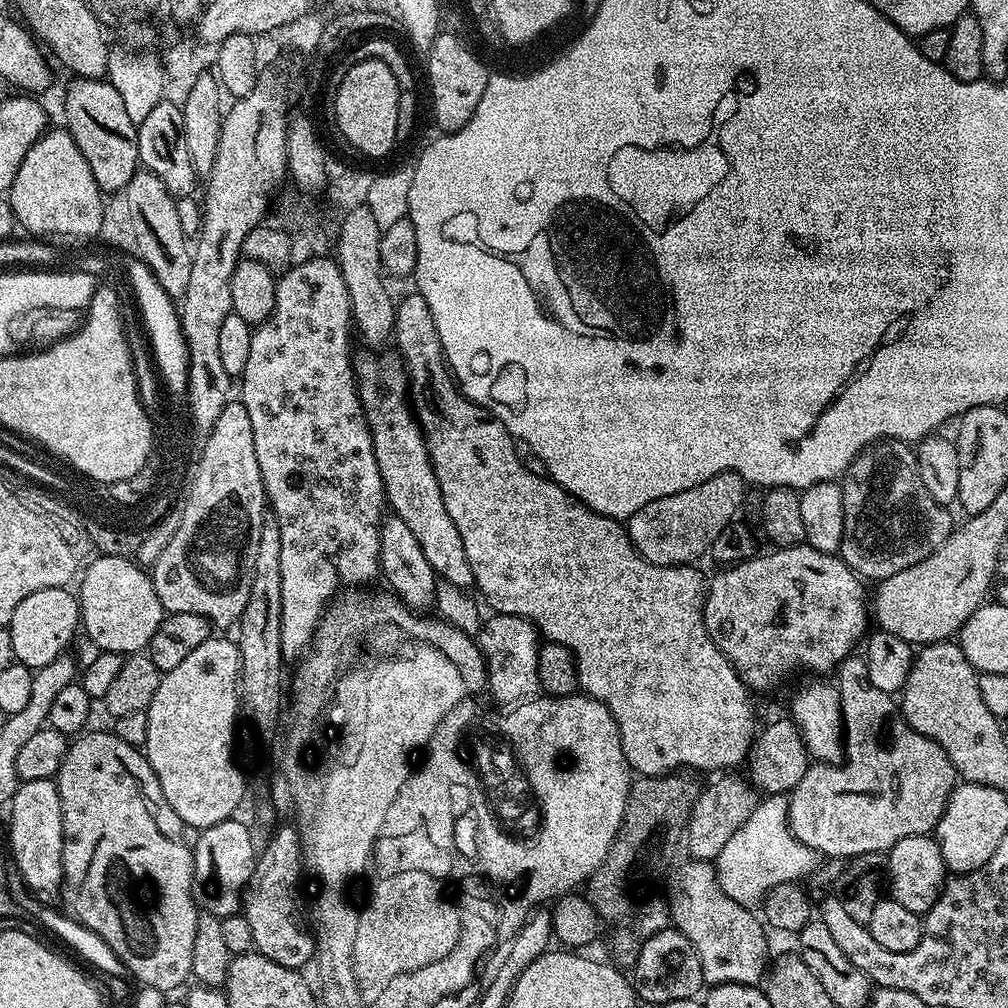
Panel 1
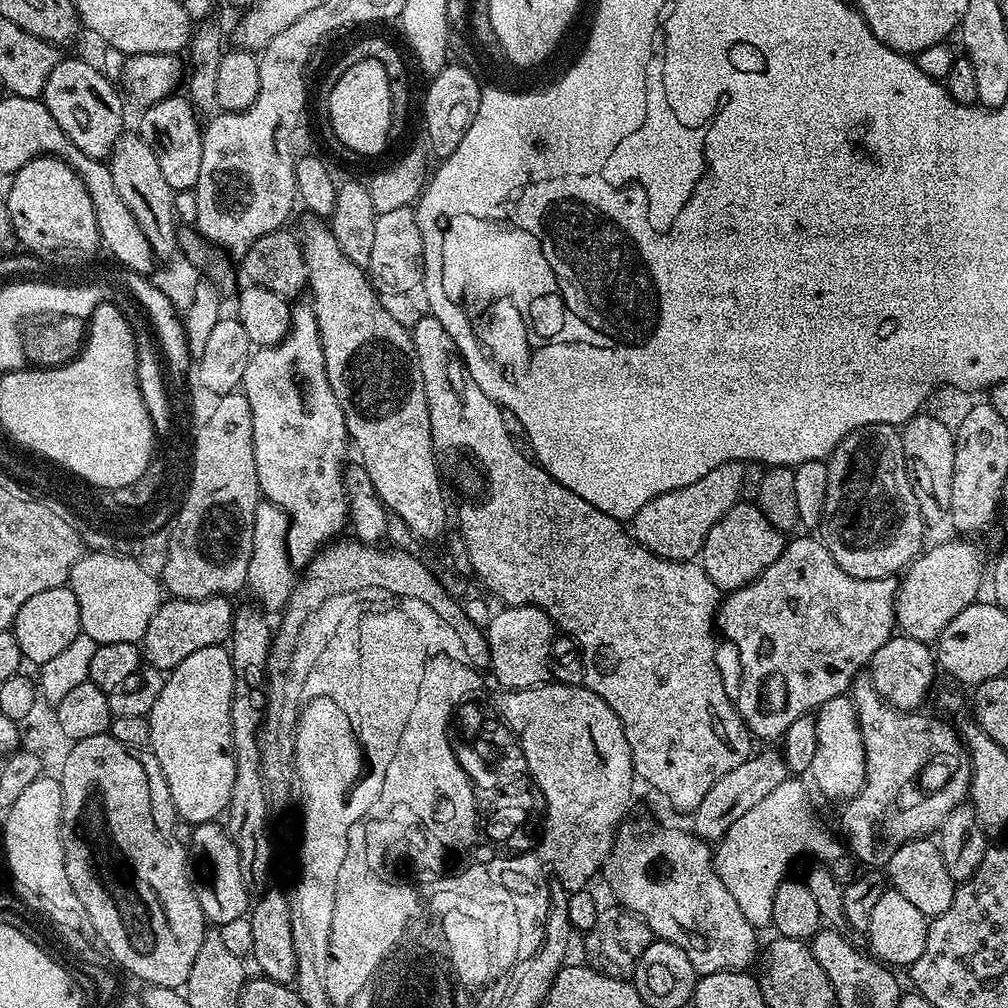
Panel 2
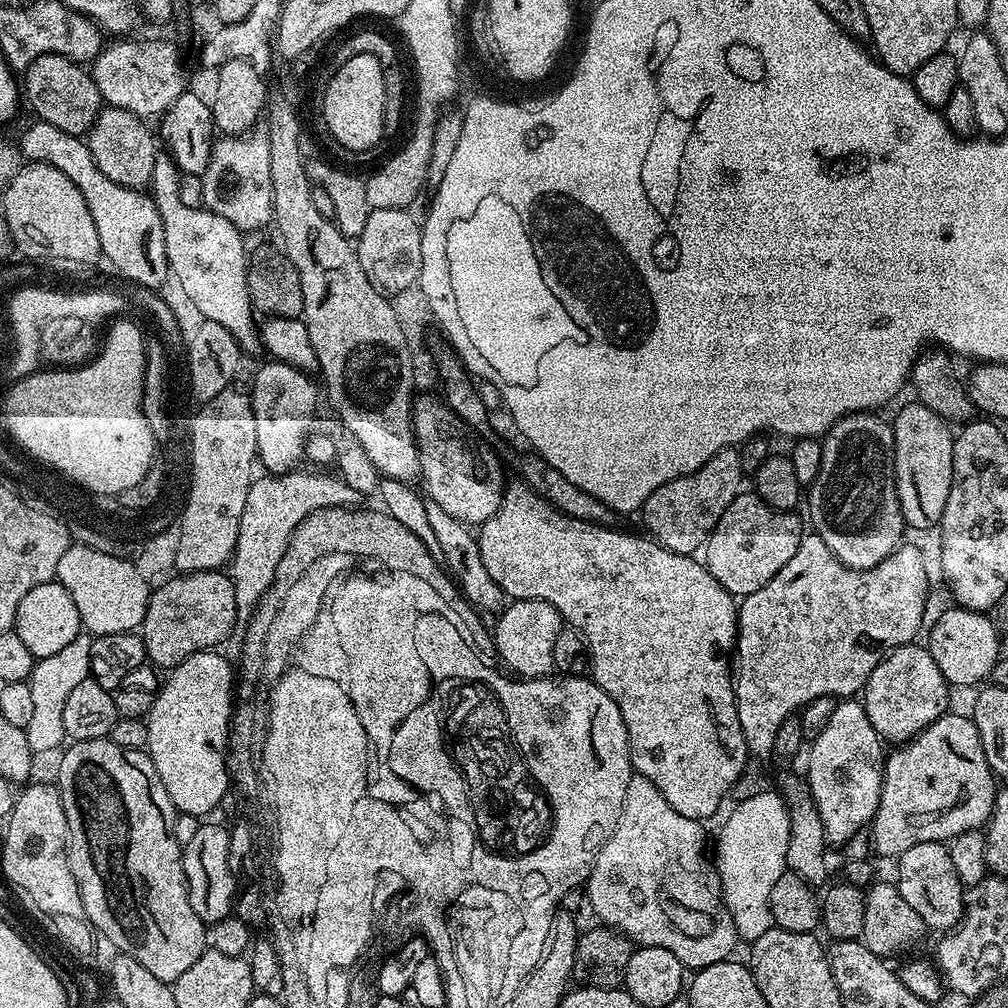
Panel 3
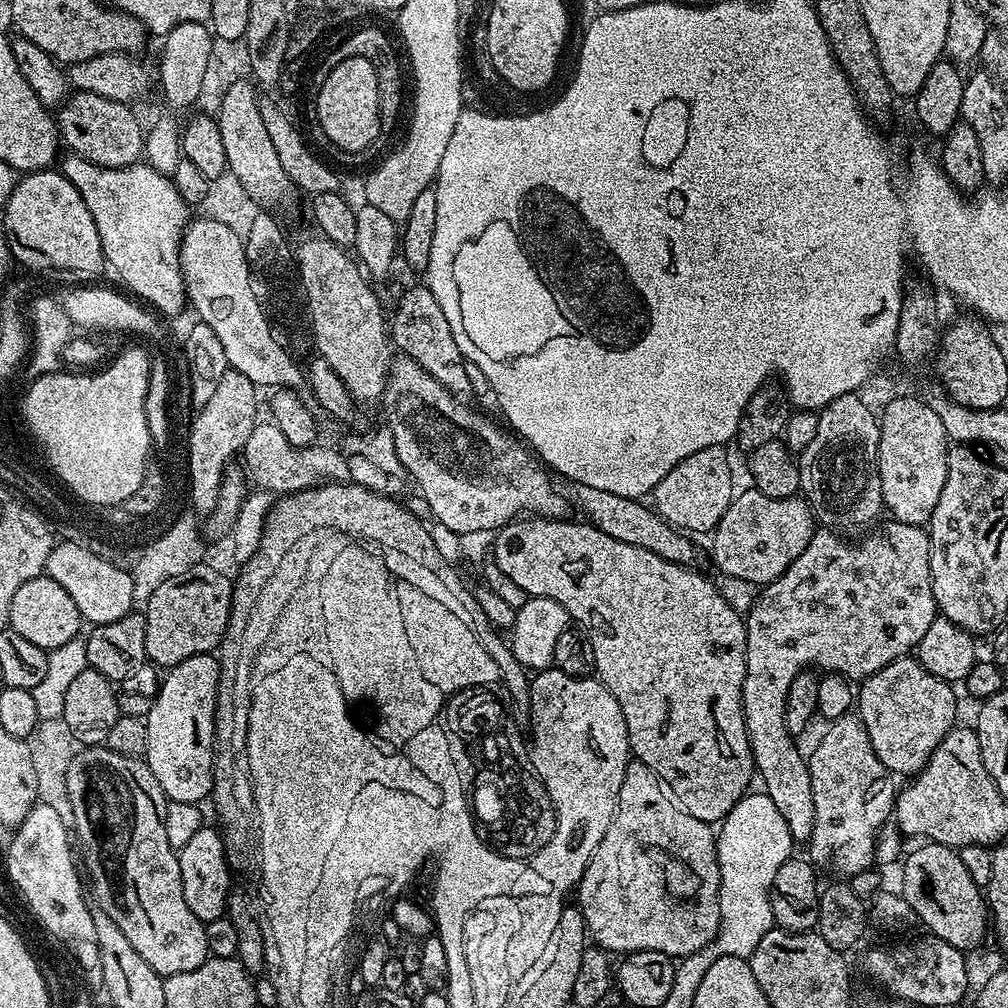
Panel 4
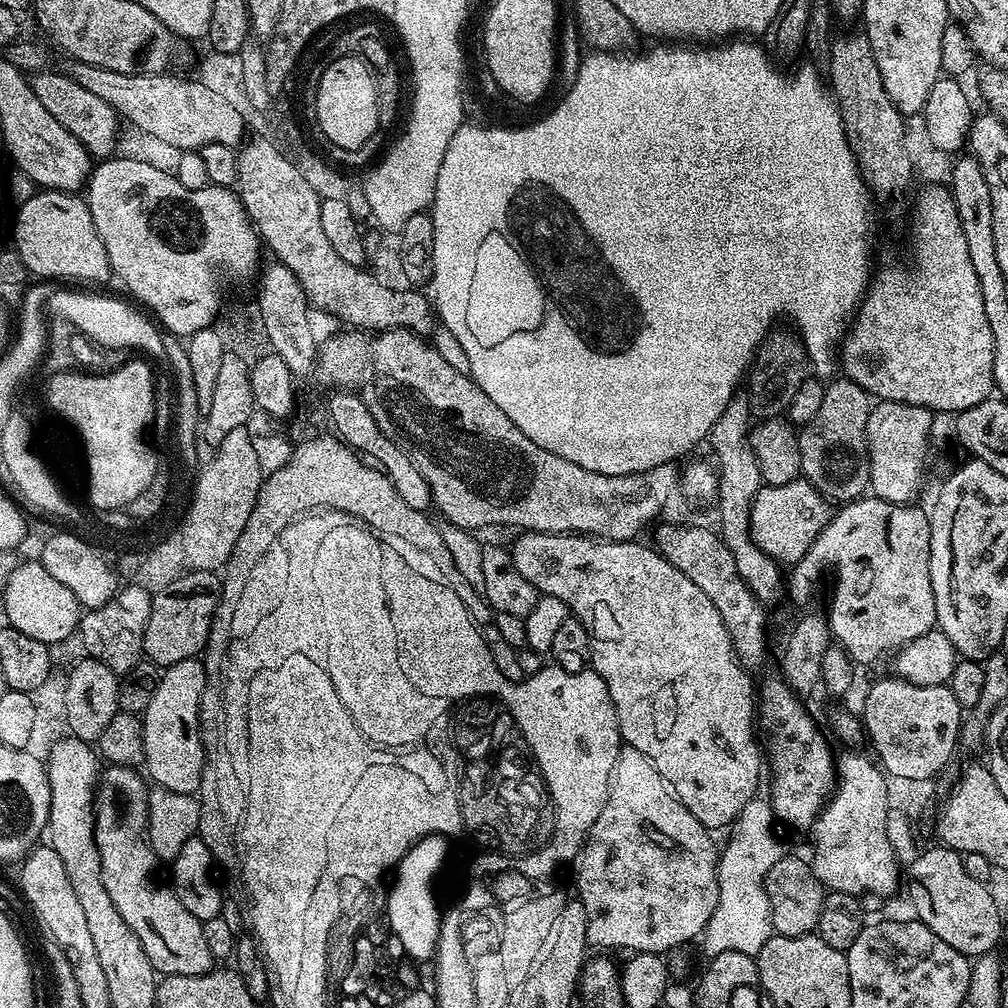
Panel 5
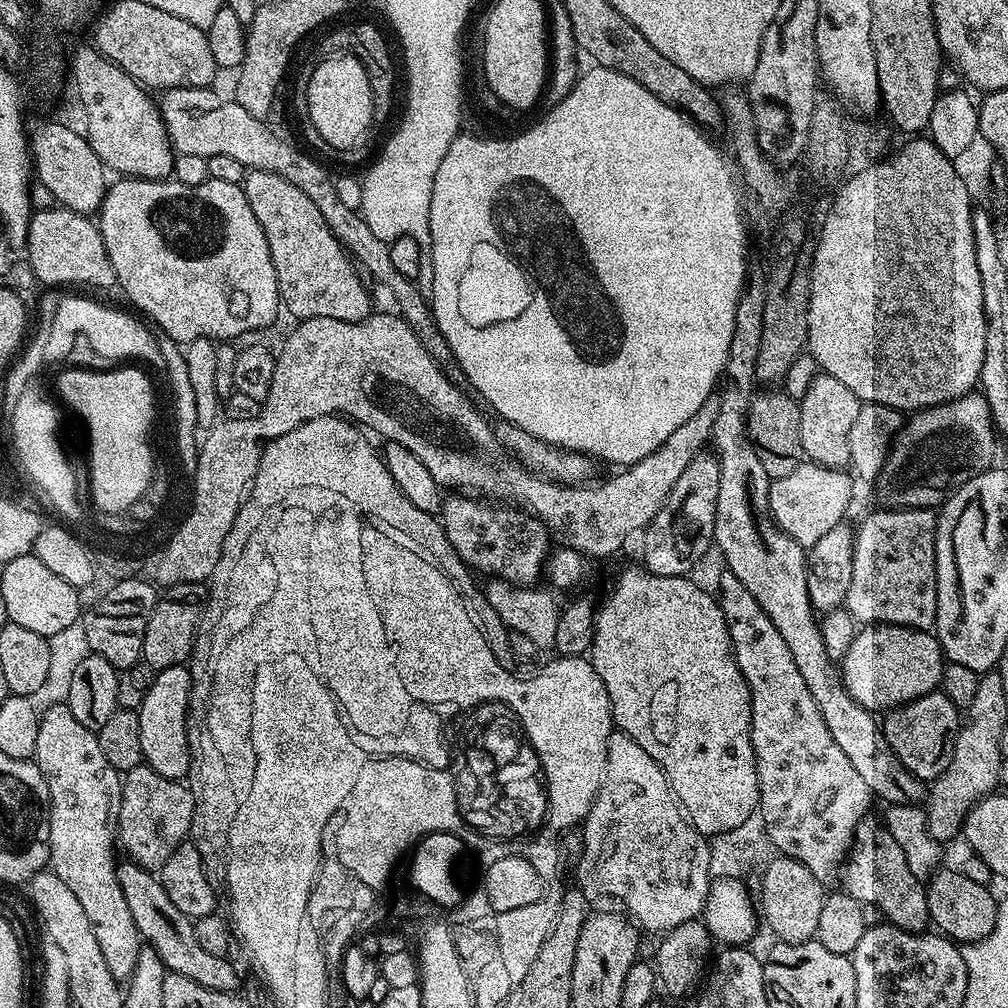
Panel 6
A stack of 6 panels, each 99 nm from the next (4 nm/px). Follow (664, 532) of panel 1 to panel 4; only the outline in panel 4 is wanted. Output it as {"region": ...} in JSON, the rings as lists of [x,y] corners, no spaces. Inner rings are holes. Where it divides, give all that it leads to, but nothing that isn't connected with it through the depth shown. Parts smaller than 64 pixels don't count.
{"region":[[[710,446],[678,462],[678,466],[674,466],[674,470],[670,470],[670,474],[666,474],[666,478],[662,478],[662,482],[658,482],[658,486],[650,494],[656,513],[681,532],[711,533],[722,514],[726,514],[734,495],[732,460],[728,457],[728,450],[724,446]]]}

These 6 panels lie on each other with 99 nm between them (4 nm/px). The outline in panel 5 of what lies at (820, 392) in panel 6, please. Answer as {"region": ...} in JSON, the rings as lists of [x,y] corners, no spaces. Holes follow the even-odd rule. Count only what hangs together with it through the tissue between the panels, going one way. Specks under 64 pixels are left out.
{"region":[[[847,378],[833,379],[825,387],[822,394],[822,406],[818,409],[818,414],[809,424],[803,425],[800,437],[800,470],[803,479],[814,485],[829,501],[851,502],[861,499],[869,491],[868,482],[868,450],[864,439],[866,422],[868,421],[868,409],[870,407],[870,397],[862,386],[858,386]]]}

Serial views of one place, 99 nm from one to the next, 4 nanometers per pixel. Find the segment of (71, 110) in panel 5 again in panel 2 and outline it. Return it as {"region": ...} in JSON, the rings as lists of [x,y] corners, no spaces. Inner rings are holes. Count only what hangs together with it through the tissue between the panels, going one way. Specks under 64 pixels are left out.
{"region":[[[125,134],[113,148],[112,155],[107,157],[106,163],[118,198],[122,198],[126,210],[134,214],[142,234],[146,234],[146,242],[150,242],[153,254],[170,252],[173,244],[178,242],[178,219],[174,210],[176,193],[162,175],[156,149],[138,134]]]}

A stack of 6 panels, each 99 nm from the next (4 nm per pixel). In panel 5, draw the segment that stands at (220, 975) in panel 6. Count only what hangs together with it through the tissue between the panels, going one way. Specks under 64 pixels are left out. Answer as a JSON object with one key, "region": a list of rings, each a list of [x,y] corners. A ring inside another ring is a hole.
{"region":[[[105,767],[98,777],[96,785],[96,845],[98,858],[102,864],[102,886],[106,886],[106,894],[114,902],[118,914],[122,914],[122,922],[138,934],[138,942],[142,942],[142,950],[146,950],[146,958],[156,967],[157,973],[164,976],[197,976],[213,971],[214,961],[210,954],[210,946],[206,946],[206,934],[201,920],[194,918],[182,902],[172,892],[167,883],[160,881],[161,861],[157,860],[154,850],[148,844],[148,794],[150,788],[145,777],[134,768]]]}

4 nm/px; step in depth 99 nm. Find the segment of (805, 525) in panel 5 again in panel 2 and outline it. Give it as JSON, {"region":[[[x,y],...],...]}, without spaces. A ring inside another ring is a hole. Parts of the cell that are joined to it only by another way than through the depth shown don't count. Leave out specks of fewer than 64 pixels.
{"region":[[[738,502],[706,534],[698,563],[721,593],[733,592],[757,580],[782,554],[786,543],[785,533],[779,532],[755,503]]]}

